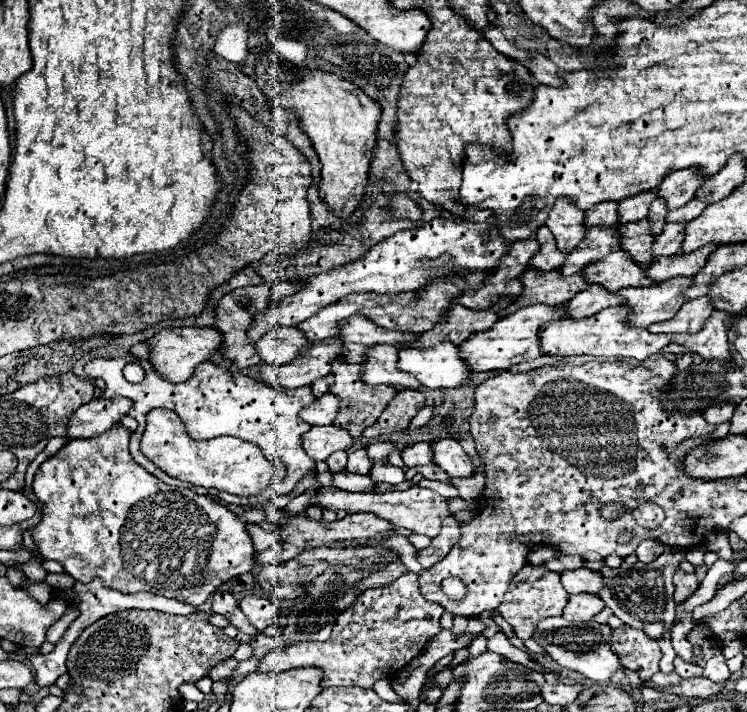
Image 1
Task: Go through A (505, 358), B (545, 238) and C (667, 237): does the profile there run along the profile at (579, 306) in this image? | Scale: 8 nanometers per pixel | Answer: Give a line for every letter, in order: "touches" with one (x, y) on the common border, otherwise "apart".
A: touches (568, 310)
B: apart
C: apart

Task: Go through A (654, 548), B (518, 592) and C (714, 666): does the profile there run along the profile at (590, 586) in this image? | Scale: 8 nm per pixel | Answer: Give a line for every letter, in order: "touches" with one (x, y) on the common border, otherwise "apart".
A: apart
B: touches (563, 585)
C: apart

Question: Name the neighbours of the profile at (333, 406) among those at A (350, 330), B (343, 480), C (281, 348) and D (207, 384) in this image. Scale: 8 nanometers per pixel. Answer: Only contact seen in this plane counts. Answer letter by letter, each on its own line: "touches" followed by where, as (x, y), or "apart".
A: apart
B: apart
C: apart
D: touches (302, 409)

